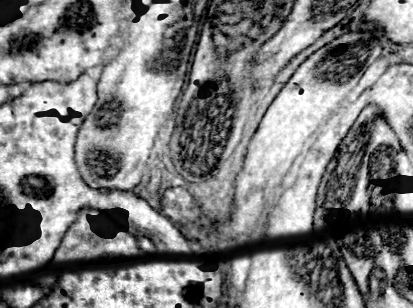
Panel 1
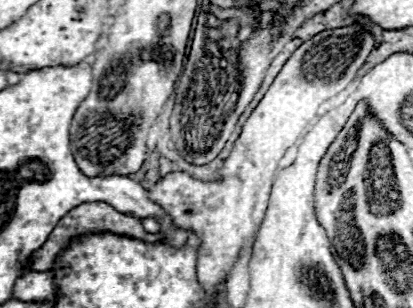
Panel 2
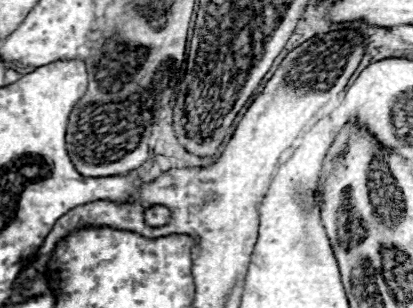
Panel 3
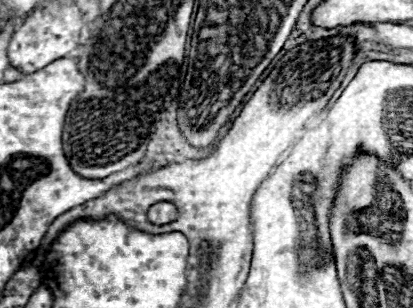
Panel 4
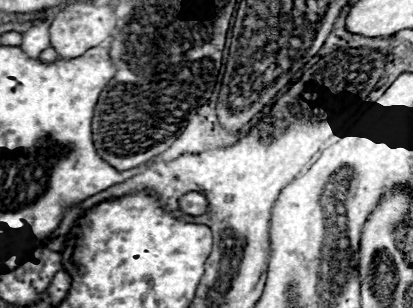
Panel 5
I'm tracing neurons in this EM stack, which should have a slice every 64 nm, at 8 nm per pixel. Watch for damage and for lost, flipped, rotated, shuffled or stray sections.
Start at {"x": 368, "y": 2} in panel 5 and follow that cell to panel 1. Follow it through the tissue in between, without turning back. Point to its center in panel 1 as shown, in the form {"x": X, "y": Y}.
{"x": 403, "y": 18}

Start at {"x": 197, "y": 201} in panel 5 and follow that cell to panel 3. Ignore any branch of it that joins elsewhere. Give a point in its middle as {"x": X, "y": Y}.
{"x": 156, "y": 216}

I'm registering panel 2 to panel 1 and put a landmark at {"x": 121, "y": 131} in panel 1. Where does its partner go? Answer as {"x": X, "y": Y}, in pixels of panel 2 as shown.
{"x": 119, "y": 112}

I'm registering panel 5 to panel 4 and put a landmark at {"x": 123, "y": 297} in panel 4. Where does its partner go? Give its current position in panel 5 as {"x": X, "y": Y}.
{"x": 144, "y": 287}

